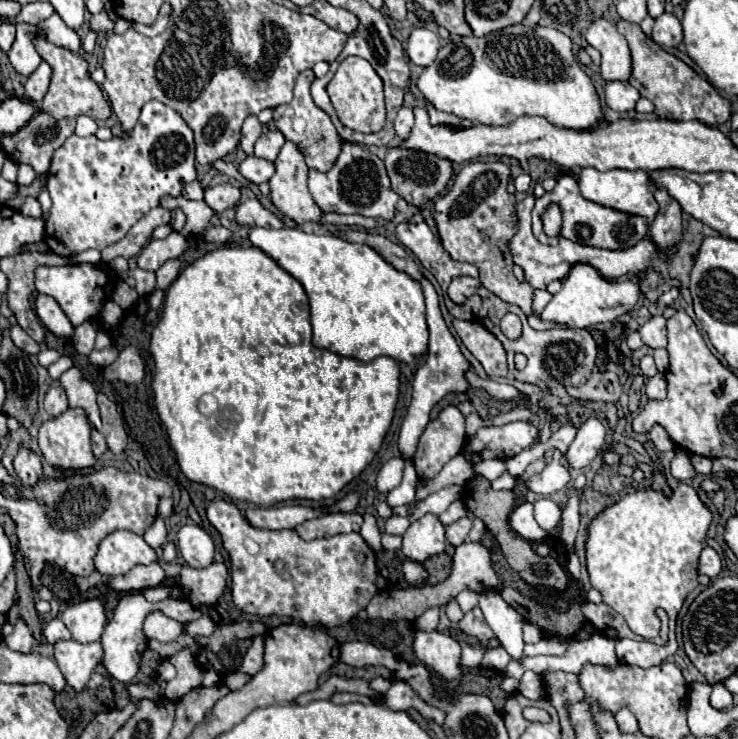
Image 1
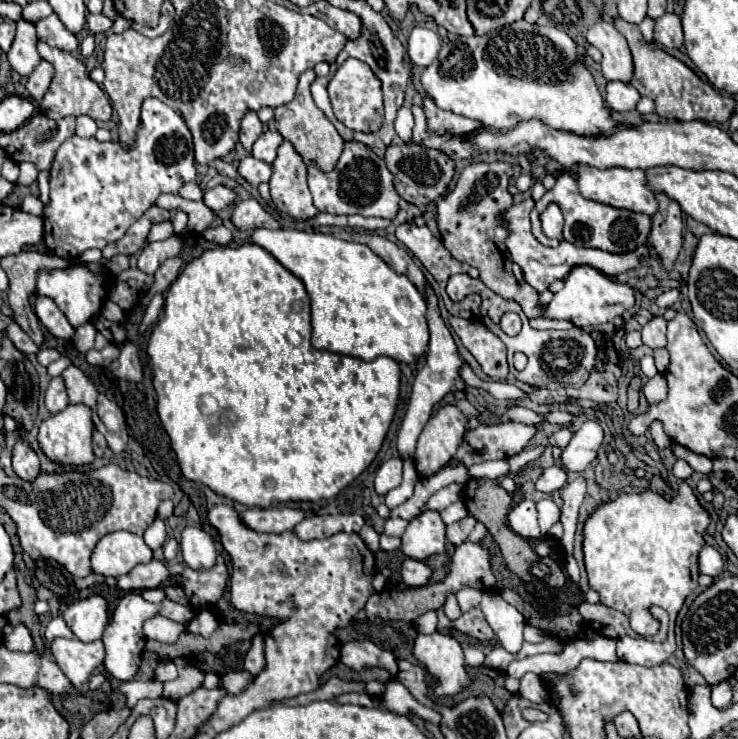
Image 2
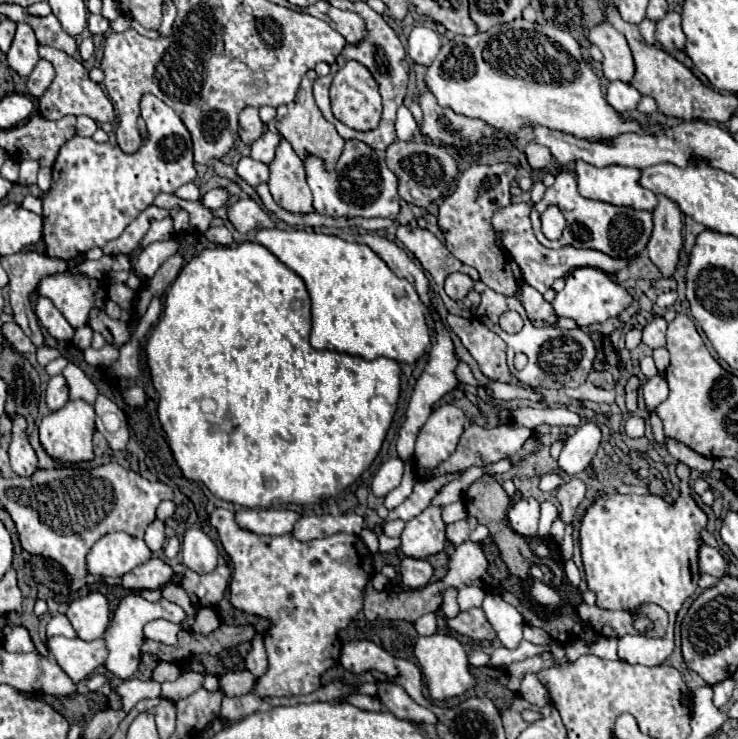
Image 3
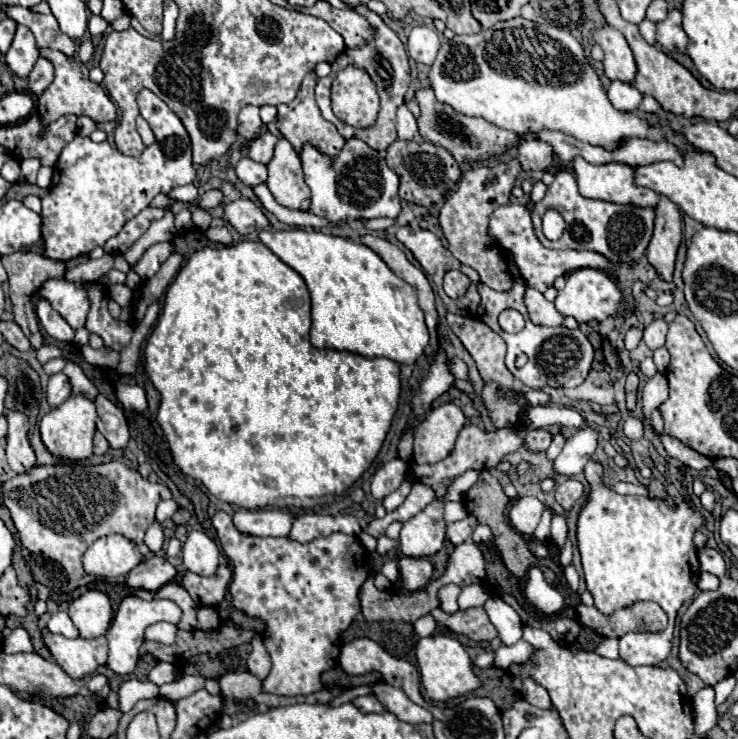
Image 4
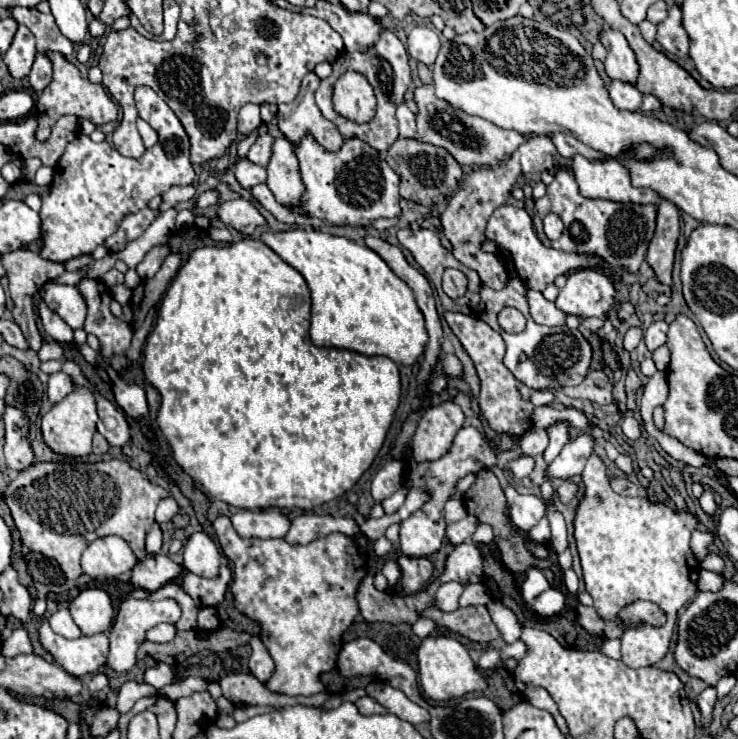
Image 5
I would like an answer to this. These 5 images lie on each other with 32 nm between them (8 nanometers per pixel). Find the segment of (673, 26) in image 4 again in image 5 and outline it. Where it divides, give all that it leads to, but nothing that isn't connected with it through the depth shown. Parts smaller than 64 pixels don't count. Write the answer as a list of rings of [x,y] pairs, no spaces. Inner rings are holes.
[[[678,6],[670,8],[670,14],[664,22],[658,24],[656,42],[670,54],[678,58],[688,58],[688,34],[682,26],[682,12]]]

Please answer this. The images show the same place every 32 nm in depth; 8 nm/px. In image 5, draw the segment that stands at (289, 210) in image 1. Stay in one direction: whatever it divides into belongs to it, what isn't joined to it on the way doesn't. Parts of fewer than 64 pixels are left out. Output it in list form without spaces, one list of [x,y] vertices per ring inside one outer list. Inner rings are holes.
[[[276,138],[272,144],[272,158],[266,166],[268,170],[268,188],[276,200],[284,206],[294,206],[304,194],[304,184],[300,178],[298,160],[292,152],[292,146],[286,144],[286,138]]]

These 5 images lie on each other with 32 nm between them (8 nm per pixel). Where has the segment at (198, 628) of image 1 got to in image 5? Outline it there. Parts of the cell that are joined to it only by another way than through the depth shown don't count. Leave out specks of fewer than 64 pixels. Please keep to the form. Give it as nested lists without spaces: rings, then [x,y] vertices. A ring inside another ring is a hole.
[[[200,608],[200,614],[198,614],[198,628],[200,628],[200,630],[214,630],[216,626],[220,626],[216,608]]]

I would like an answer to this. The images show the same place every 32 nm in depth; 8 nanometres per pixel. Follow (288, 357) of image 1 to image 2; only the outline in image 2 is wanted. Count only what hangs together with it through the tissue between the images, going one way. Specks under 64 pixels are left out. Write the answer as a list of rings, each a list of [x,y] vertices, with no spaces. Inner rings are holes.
[[[250,242],[236,248],[218,246],[214,250],[204,250],[202,256],[194,258],[170,284],[164,298],[164,316],[154,326],[146,352],[152,364],[152,384],[158,394],[158,416],[170,436],[170,446],[176,454],[178,466],[188,480],[202,482],[218,496],[230,498],[238,504],[270,508],[278,502],[318,502],[334,498],[372,464],[396,412],[400,392],[399,363],[386,356],[364,362],[360,358],[316,350],[310,344],[310,332],[310,300],[302,280],[258,244]]]

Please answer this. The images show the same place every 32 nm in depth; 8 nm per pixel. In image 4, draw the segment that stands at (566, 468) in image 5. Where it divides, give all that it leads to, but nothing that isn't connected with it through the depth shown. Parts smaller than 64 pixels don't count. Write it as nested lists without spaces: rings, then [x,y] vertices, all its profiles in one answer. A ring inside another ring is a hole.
[[[590,426],[580,428],[576,436],[568,438],[560,456],[554,460],[552,464],[554,474],[560,474],[560,476],[582,474],[586,462],[592,458],[596,450],[596,444],[598,444],[598,434]]]

